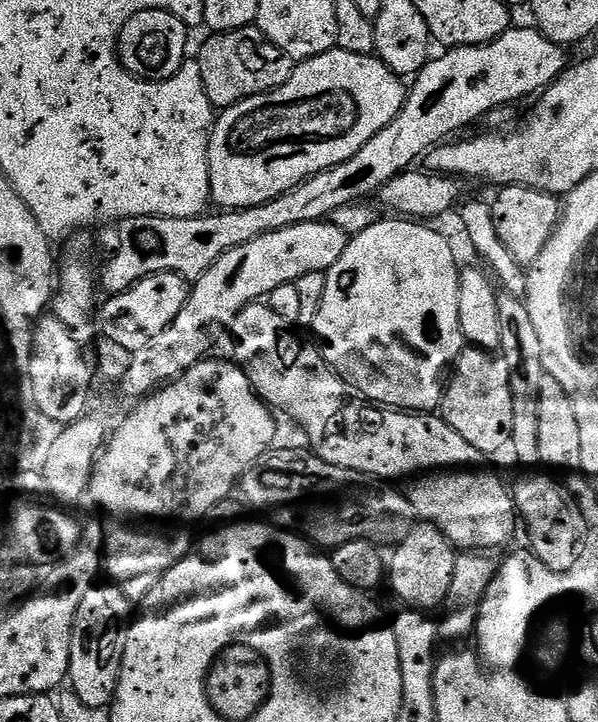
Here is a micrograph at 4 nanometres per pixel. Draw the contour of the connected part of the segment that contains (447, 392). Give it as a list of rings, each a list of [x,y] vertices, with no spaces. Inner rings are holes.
[[[465,347],[451,369],[438,412],[474,450],[481,454],[503,448],[505,451],[512,442],[514,398],[510,394],[510,370],[506,370],[503,356],[492,350]]]

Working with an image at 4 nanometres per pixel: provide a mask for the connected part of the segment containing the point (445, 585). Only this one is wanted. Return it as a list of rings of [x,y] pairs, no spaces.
[[[427,522],[417,523],[402,538],[400,543],[391,549],[392,560],[386,564],[386,584],[401,600],[401,605],[417,610],[439,609],[450,594],[450,581],[454,578],[457,549],[444,537],[442,530]]]

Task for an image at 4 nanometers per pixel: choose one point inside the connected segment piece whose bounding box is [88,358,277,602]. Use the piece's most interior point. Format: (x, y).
(185, 447)

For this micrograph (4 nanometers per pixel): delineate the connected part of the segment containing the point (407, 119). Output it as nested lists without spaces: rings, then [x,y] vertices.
[[[509,27],[497,40],[488,44],[478,44],[475,48],[454,48],[445,51],[445,56],[429,59],[421,72],[417,72],[408,88],[408,98],[404,101],[404,109],[382,129],[377,136],[370,138],[345,164],[334,166],[325,172],[319,172],[308,180],[303,180],[297,188],[292,188],[286,194],[274,198],[265,204],[253,208],[239,210],[216,210],[211,214],[195,216],[194,218],[162,218],[161,216],[139,216],[117,220],[103,229],[100,244],[108,255],[104,269],[99,269],[98,284],[105,293],[115,294],[130,290],[140,280],[147,276],[176,272],[183,280],[194,282],[222,258],[230,250],[258,238],[262,234],[270,234],[274,230],[289,228],[302,222],[323,220],[331,217],[332,212],[347,204],[363,201],[363,196],[379,193],[380,187],[390,182],[401,172],[407,172],[413,167],[416,159],[436,147],[437,144],[447,141],[451,132],[460,132],[467,124],[487,117],[489,114],[503,109],[503,104],[512,104],[523,96],[535,97],[537,93],[560,79],[561,72],[566,67],[564,61],[565,49],[561,45],[550,42],[544,33],[535,27]]]

